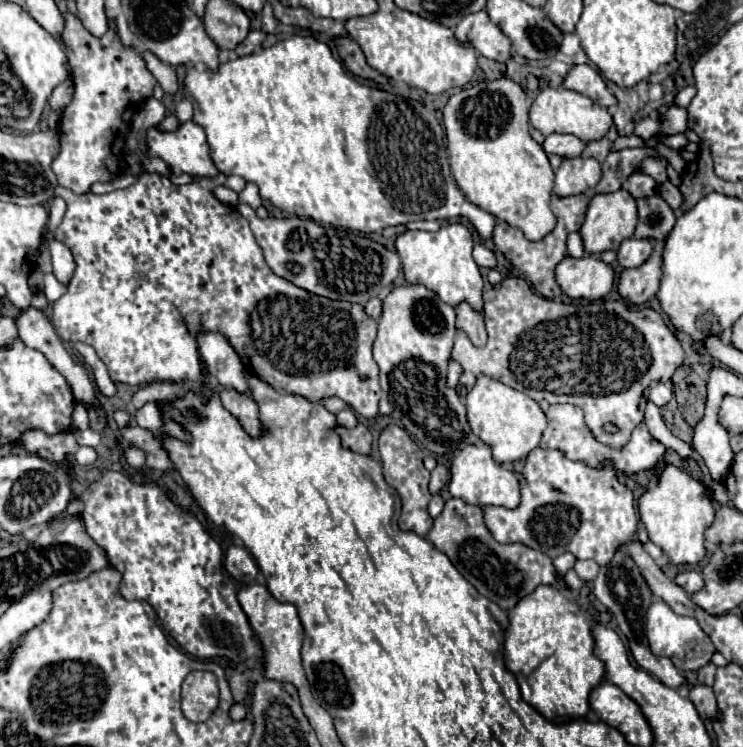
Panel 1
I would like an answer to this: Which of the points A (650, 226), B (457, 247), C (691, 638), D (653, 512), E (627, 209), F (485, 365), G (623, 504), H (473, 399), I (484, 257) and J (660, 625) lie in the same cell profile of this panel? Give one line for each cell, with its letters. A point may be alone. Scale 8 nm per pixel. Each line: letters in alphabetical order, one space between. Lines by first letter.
A
B
C J
D
E
F
G
H
I

